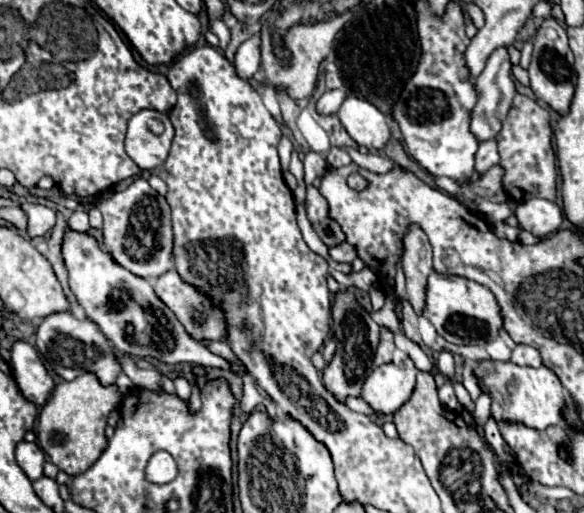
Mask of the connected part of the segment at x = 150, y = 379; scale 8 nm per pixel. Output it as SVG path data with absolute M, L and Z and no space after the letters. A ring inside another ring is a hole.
M117 354L117 356L123 366L123 372L133 380L133 384L137 388L145 388L145 390L153 390L153 392L159 392L163 388L159 370L141 370L135 366L135 362L129 356L125 356L125 354Z

